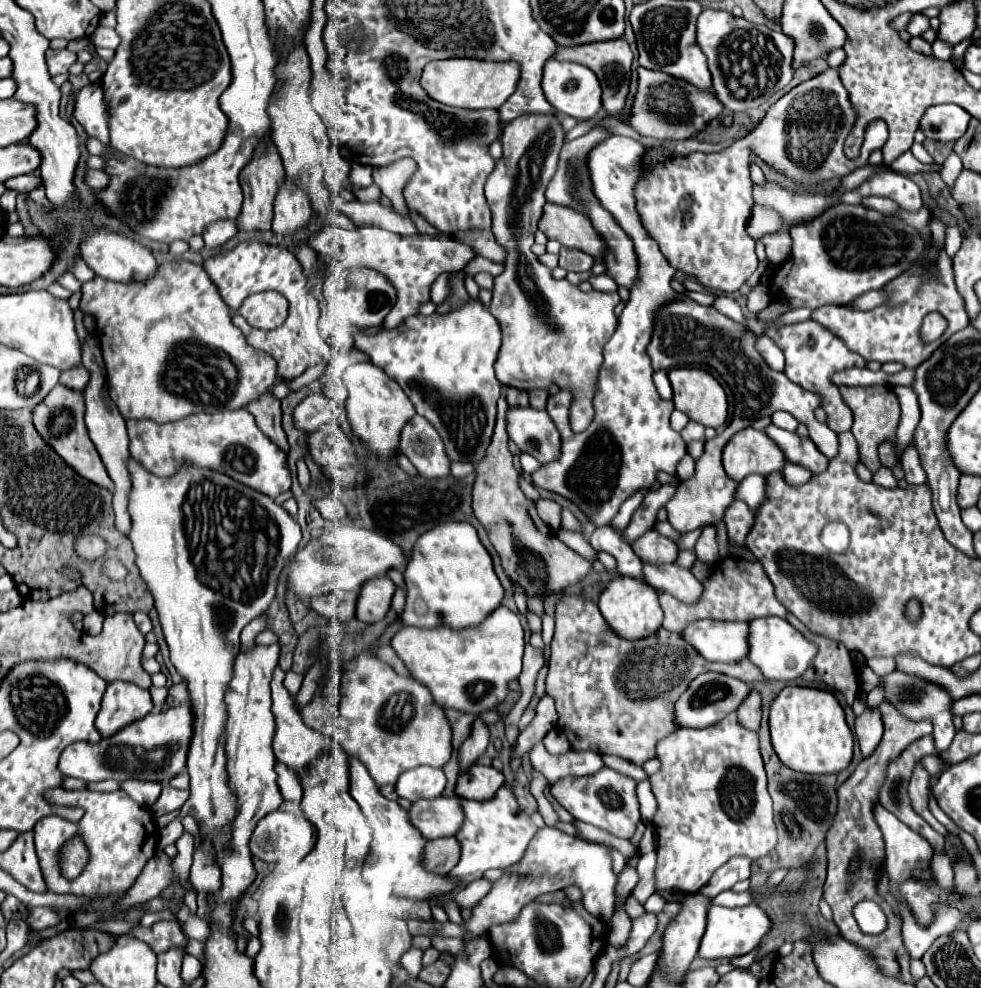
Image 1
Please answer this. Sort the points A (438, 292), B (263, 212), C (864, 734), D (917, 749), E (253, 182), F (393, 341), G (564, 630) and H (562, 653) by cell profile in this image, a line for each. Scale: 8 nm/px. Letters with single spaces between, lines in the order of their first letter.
A
B E
C
D
F
G H

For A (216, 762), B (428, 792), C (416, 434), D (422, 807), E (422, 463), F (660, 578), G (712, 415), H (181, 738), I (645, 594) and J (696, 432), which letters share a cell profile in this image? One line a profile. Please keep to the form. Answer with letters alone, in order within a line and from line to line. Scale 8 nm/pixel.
A
B
C E
D
F
G
H
I
J

